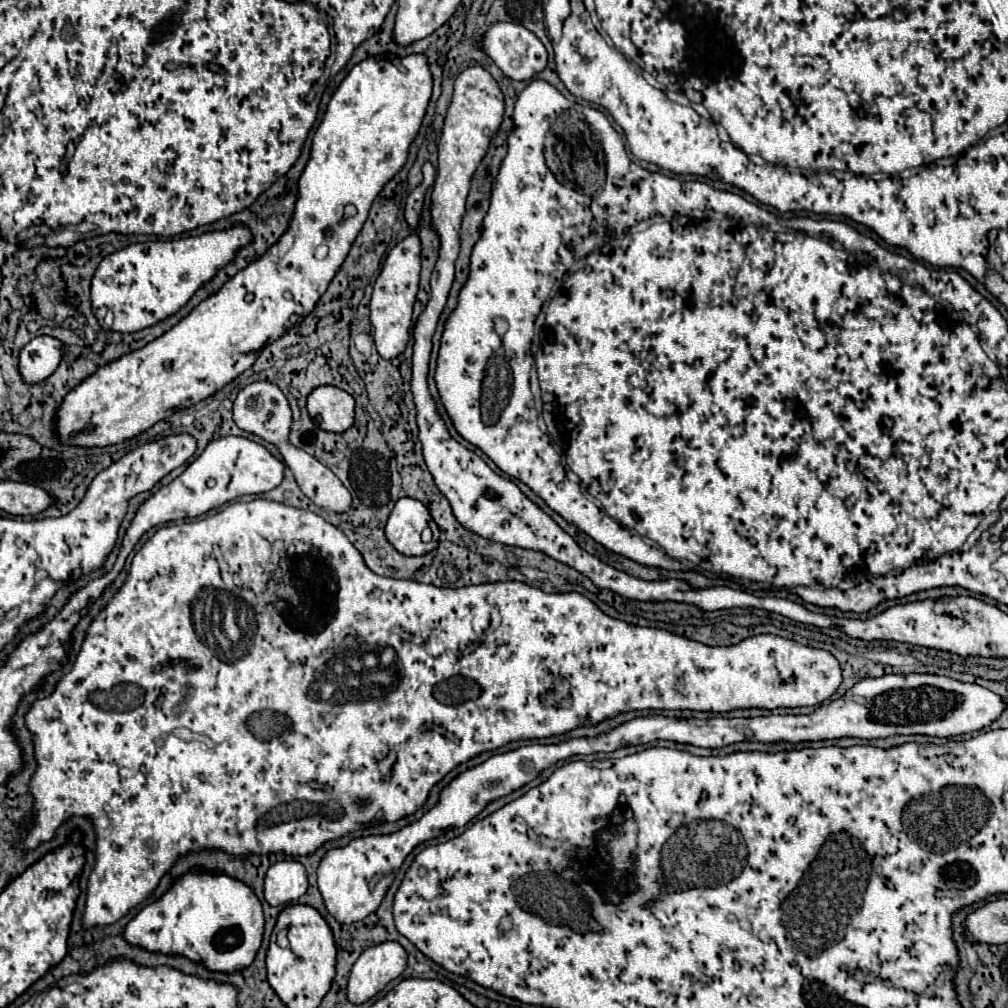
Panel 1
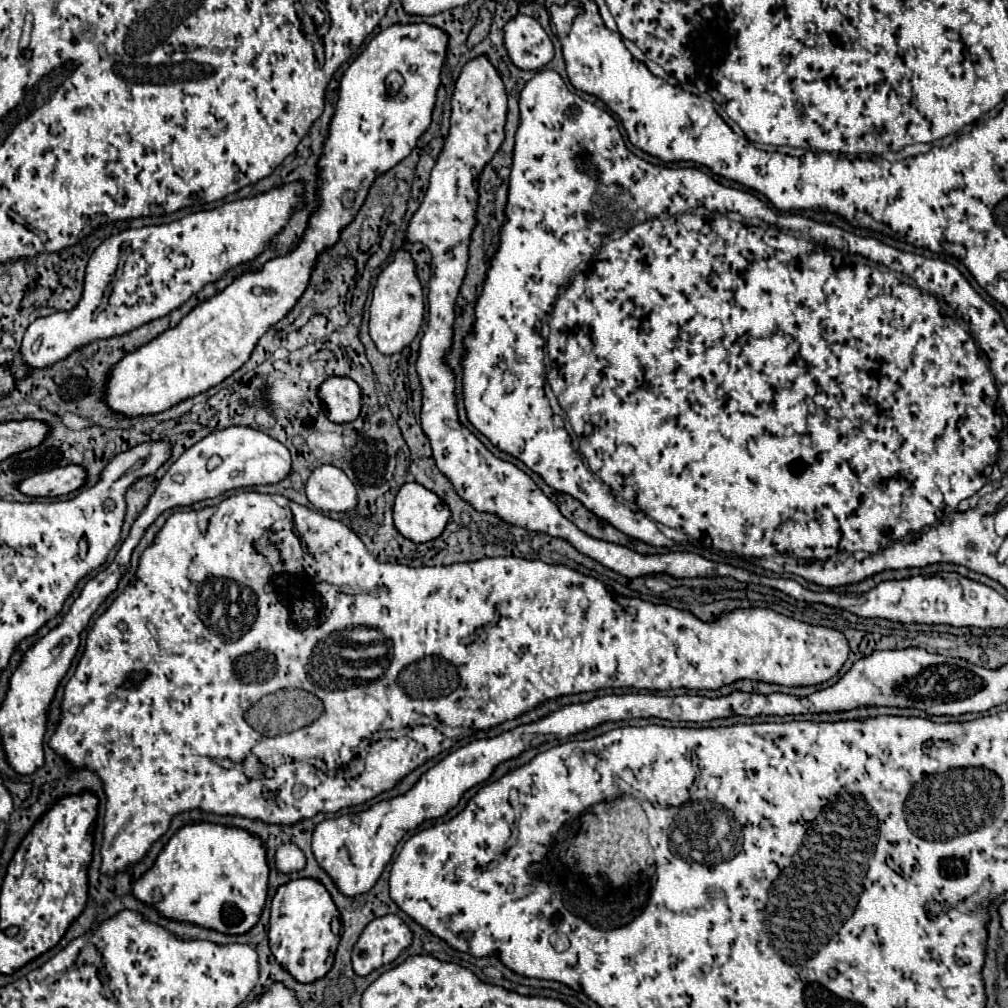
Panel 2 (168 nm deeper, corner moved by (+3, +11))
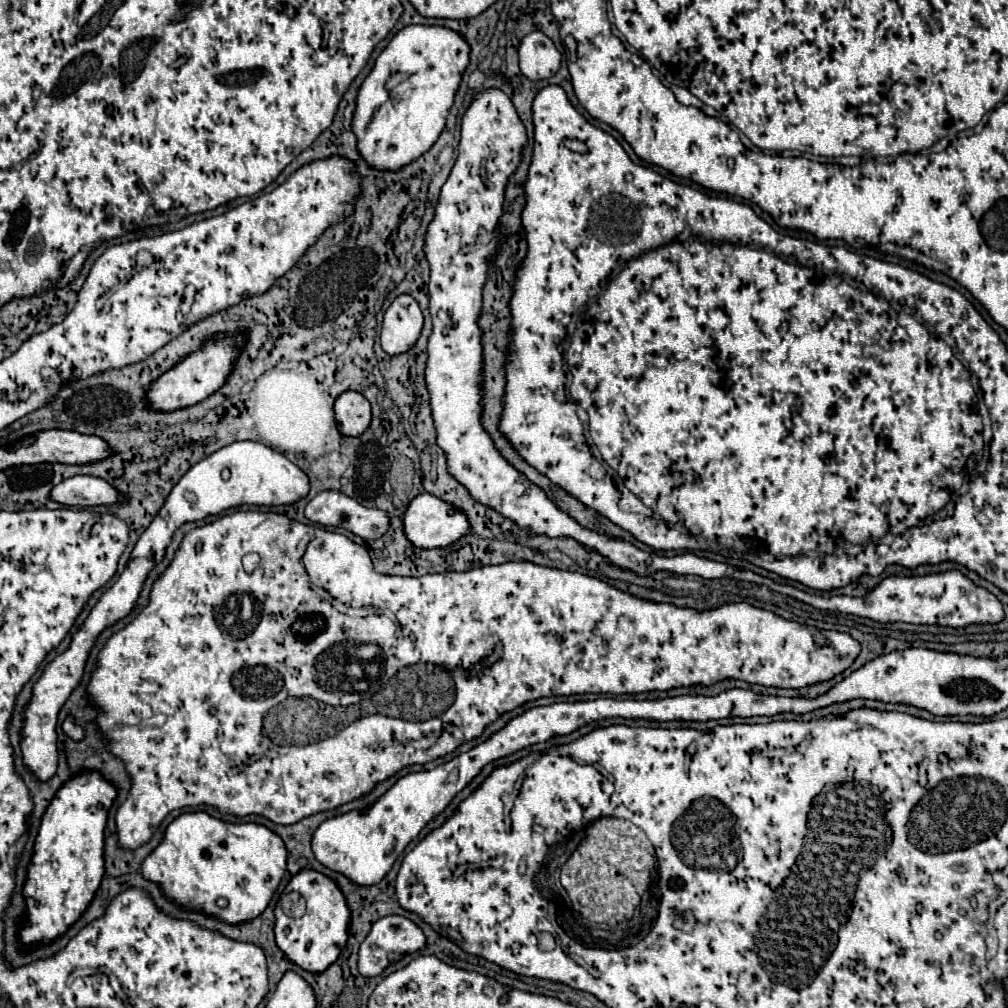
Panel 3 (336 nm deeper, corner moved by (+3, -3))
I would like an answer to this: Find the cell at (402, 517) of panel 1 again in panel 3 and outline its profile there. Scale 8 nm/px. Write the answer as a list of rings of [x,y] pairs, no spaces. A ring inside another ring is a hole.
[[[427,492],[419,494],[407,508],[405,534],[417,548],[445,548],[445,546],[457,542],[467,532],[469,532],[467,516],[453,504],[441,500],[433,494],[427,494]]]

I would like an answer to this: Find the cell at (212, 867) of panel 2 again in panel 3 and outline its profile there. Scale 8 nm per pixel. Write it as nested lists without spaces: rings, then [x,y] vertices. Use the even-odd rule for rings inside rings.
[[[185,812],[179,814],[167,828],[161,844],[143,860],[143,876],[157,882],[165,896],[189,910],[201,910],[213,914],[223,922],[239,924],[259,916],[271,902],[287,866],[287,850],[279,834],[271,832],[263,824],[255,822],[223,822],[209,816],[207,812]],[[225,898],[227,906],[217,906],[217,900]]]

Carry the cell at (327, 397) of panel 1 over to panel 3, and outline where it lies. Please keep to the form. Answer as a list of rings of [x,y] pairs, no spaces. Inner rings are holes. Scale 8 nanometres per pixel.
[[[343,392],[335,402],[335,418],[341,434],[361,436],[371,424],[371,404],[359,392]]]

